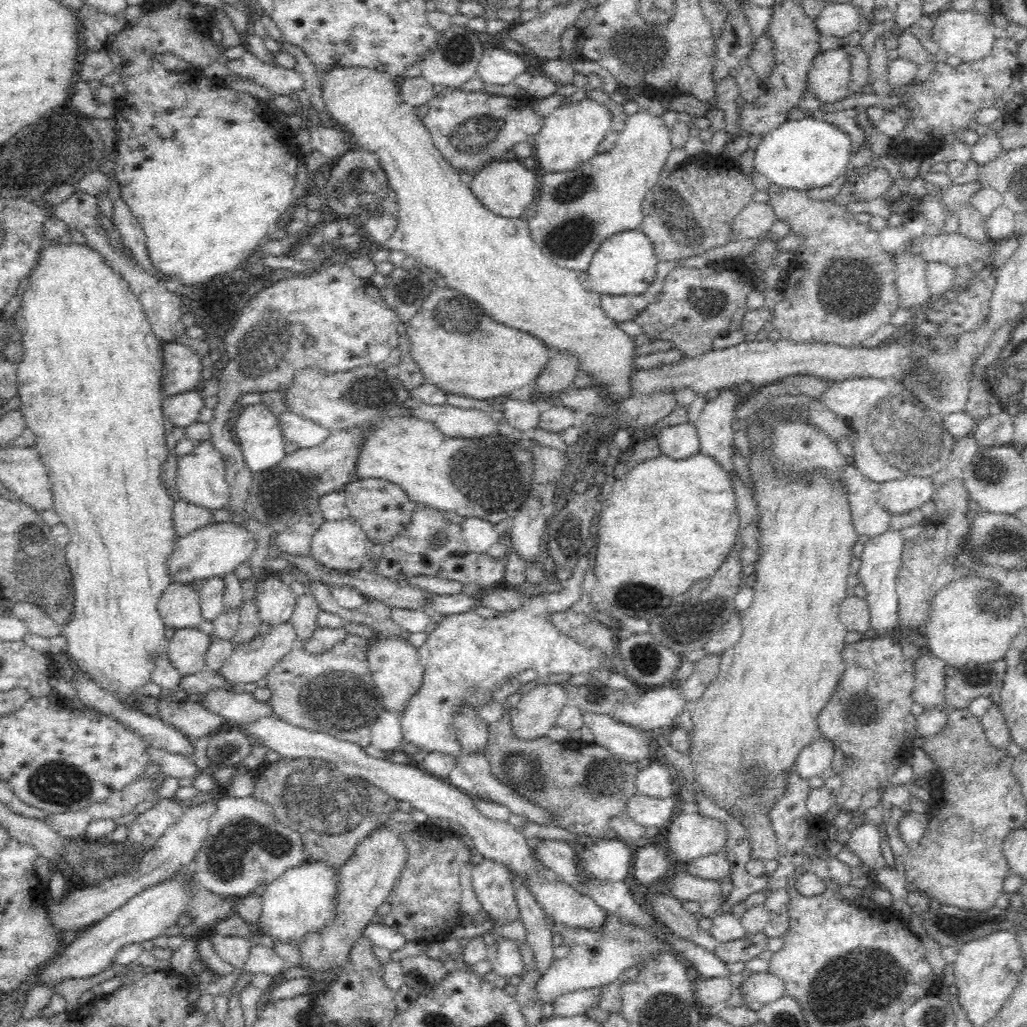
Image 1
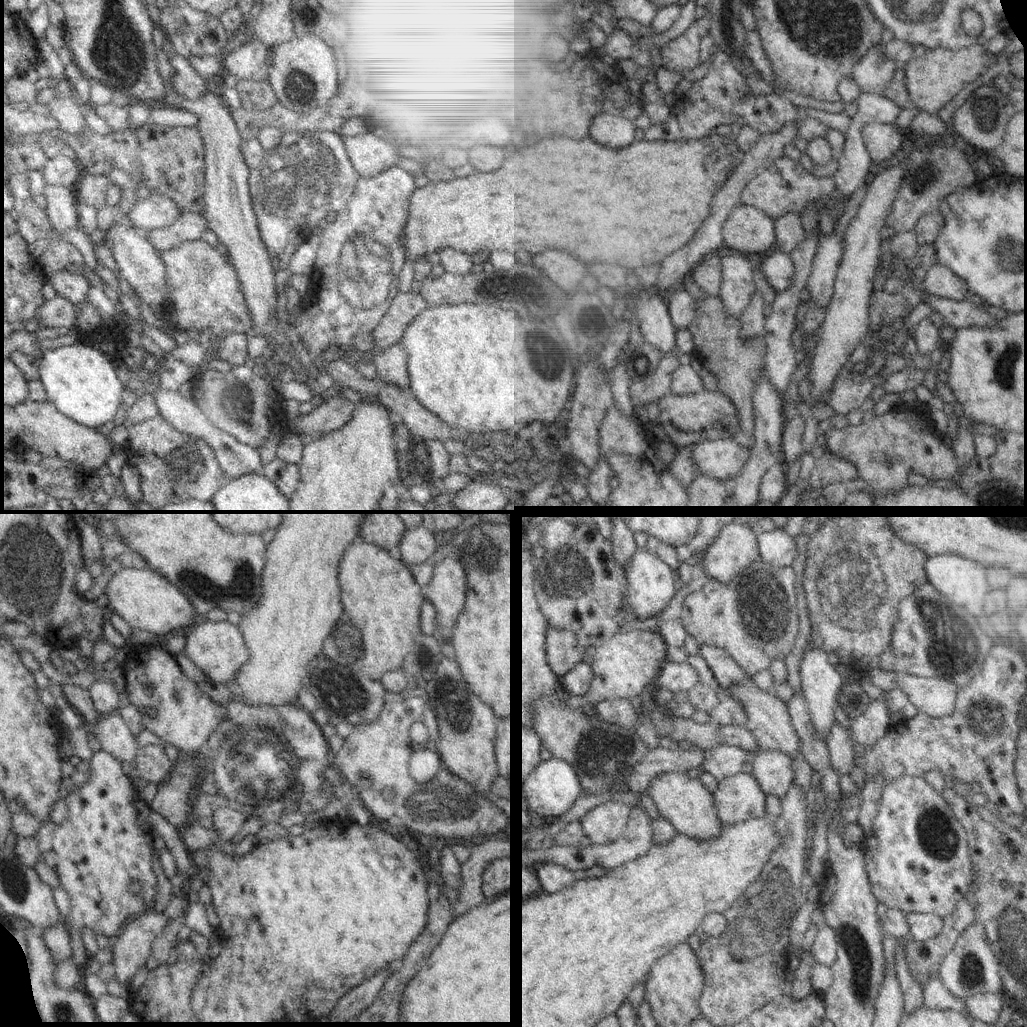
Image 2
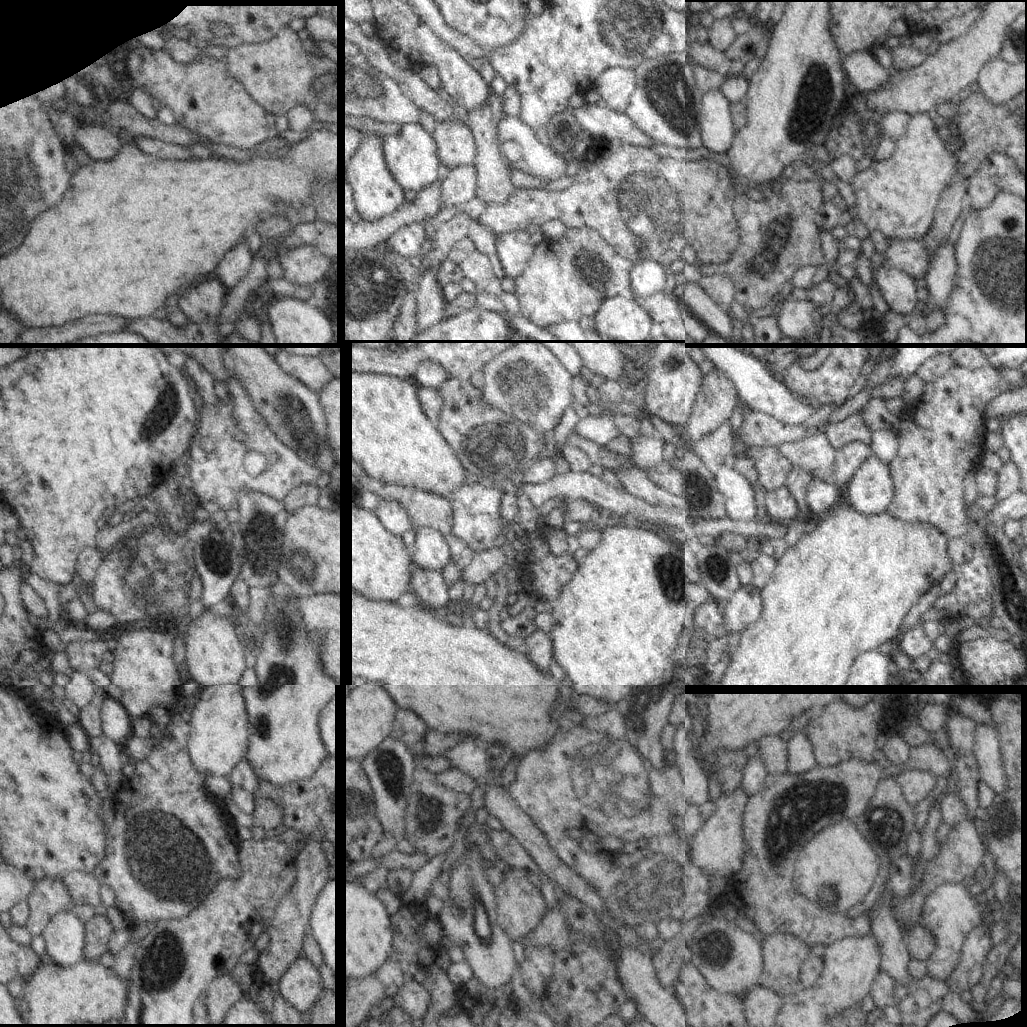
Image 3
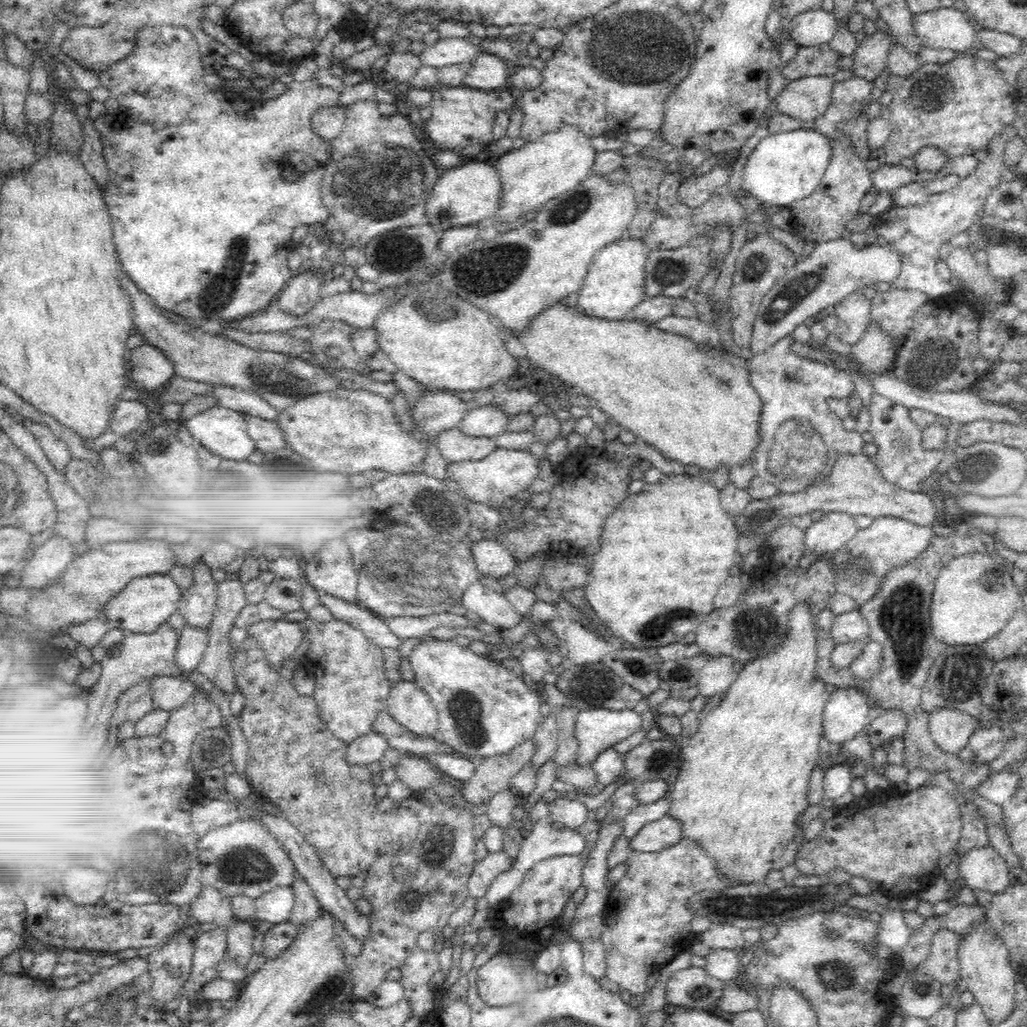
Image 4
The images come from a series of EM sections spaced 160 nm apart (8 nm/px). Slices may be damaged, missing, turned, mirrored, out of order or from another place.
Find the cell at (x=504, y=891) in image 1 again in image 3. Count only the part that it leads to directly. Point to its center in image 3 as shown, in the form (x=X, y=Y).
(x=797, y=320)

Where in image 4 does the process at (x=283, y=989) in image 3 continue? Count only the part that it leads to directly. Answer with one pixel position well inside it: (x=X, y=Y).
(x=807, y=98)

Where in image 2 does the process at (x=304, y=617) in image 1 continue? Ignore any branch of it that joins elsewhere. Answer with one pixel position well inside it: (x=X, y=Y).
(x=680, y=679)

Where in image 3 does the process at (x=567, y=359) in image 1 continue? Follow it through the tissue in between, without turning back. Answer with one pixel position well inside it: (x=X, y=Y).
(x=432, y=591)

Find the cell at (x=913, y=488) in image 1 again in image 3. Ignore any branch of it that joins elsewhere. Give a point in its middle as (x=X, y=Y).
(x=718, y=845)

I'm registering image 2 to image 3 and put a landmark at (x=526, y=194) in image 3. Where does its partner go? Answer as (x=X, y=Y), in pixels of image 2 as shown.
(x=783, y=696)

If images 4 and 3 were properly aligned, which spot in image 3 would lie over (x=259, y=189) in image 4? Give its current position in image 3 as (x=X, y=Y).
(x=105, y=478)

